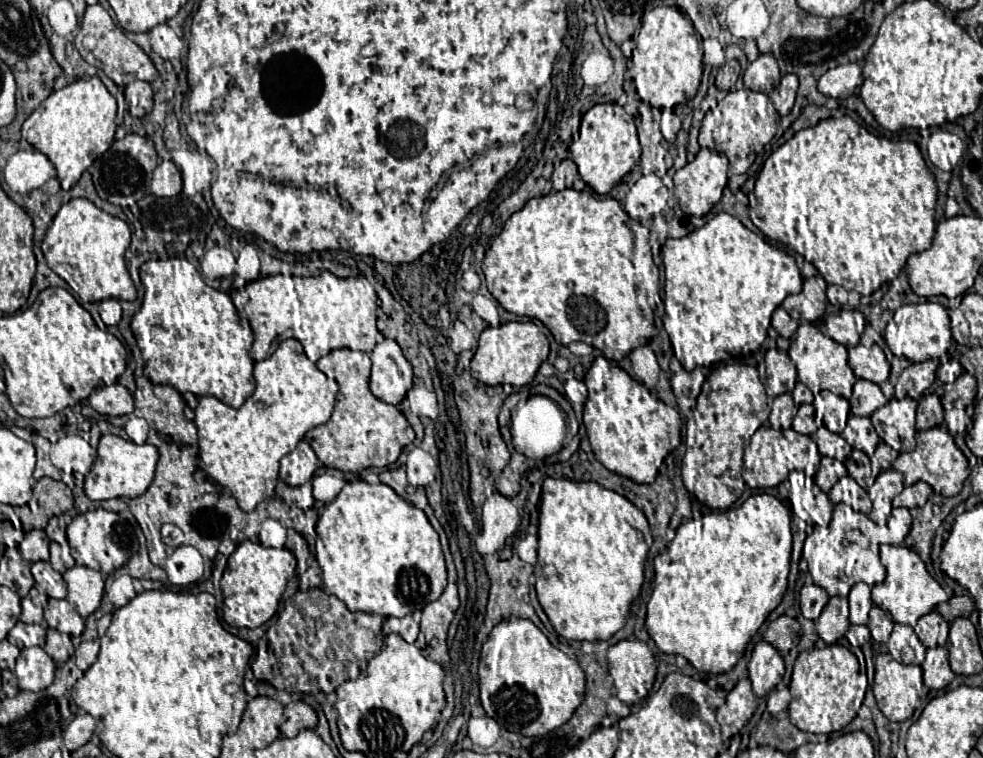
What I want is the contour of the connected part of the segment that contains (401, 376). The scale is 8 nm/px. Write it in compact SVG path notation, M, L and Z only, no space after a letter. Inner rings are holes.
M381 339L371 351L371 393L391 405L399 405L413 387L411 363L393 339Z

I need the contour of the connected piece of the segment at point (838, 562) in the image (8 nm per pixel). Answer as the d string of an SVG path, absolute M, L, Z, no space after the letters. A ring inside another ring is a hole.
M839 503L833 509L833 519L828 526L814 526L804 541L802 556L809 565L809 573L815 585L821 585L831 597L847 597L849 589L863 581L867 585L877 585L885 579L885 567L881 565L879 547L882 544L900 545L911 531L911 515L905 507L893 509L885 526L873 523L867 515L853 511L849 505Z

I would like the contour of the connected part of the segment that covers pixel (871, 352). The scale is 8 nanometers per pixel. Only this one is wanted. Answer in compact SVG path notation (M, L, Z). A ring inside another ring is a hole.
M861 343L849 349L849 365L855 371L857 379L867 379L873 383L887 381L891 369L881 347L865 347Z

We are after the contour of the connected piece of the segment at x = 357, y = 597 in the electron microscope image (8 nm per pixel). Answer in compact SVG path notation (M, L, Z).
M345 483L335 501L325 505L315 529L315 558L323 571L323 589L339 597L353 613L365 611L383 617L405 617L435 601L447 586L446 564L437 531L421 509L401 499L385 483Z

